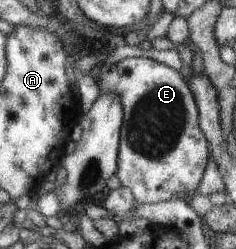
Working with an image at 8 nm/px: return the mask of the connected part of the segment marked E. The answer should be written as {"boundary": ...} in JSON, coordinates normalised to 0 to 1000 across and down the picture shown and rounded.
{"boundary":[[[538,229],[487,257],[432,253],[411,297],[424,369],[504,386],[521,426],[492,707],[521,751],[547,755],[585,815],[805,807],[852,739],[886,635],[881,570],[847,510],[826,382],[758,285],[636,233]]]}

